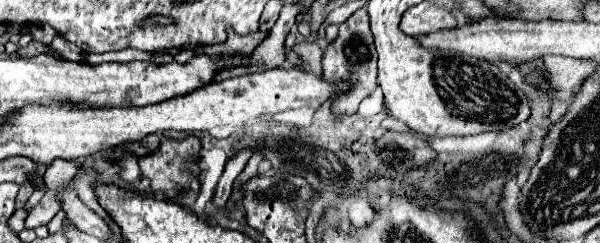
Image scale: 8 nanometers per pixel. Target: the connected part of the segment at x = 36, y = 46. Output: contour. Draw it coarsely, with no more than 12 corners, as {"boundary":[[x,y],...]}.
{"boundary":[[39,41],[19,47],[19,55],[49,53],[49,47]]}

